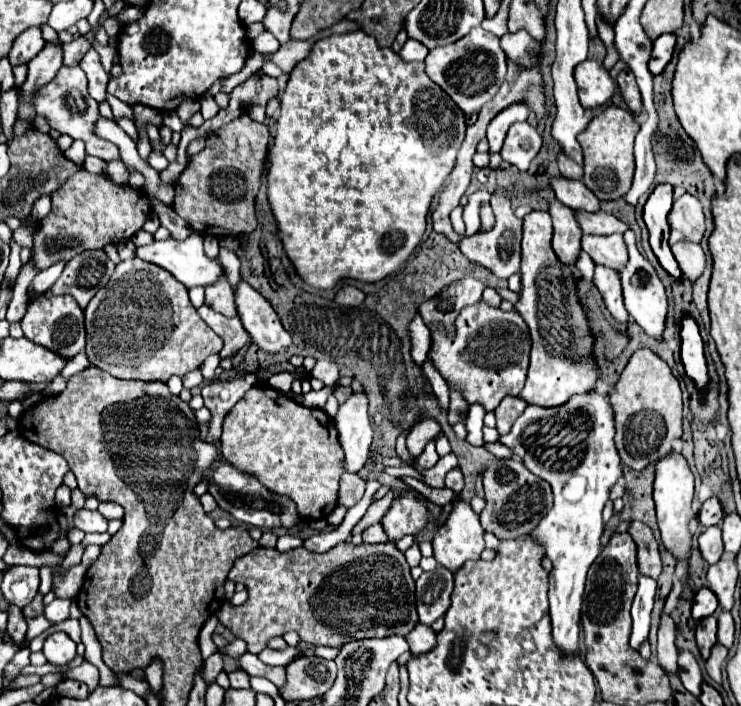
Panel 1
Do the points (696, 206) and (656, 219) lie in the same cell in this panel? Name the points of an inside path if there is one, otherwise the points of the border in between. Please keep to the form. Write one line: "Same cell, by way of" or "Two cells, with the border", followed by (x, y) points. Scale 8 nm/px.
Two cells, with the border (671, 246), (669, 246), (671, 229), (670, 224), (668, 223), (667, 216), (668, 213), (672, 210), (673, 201)

